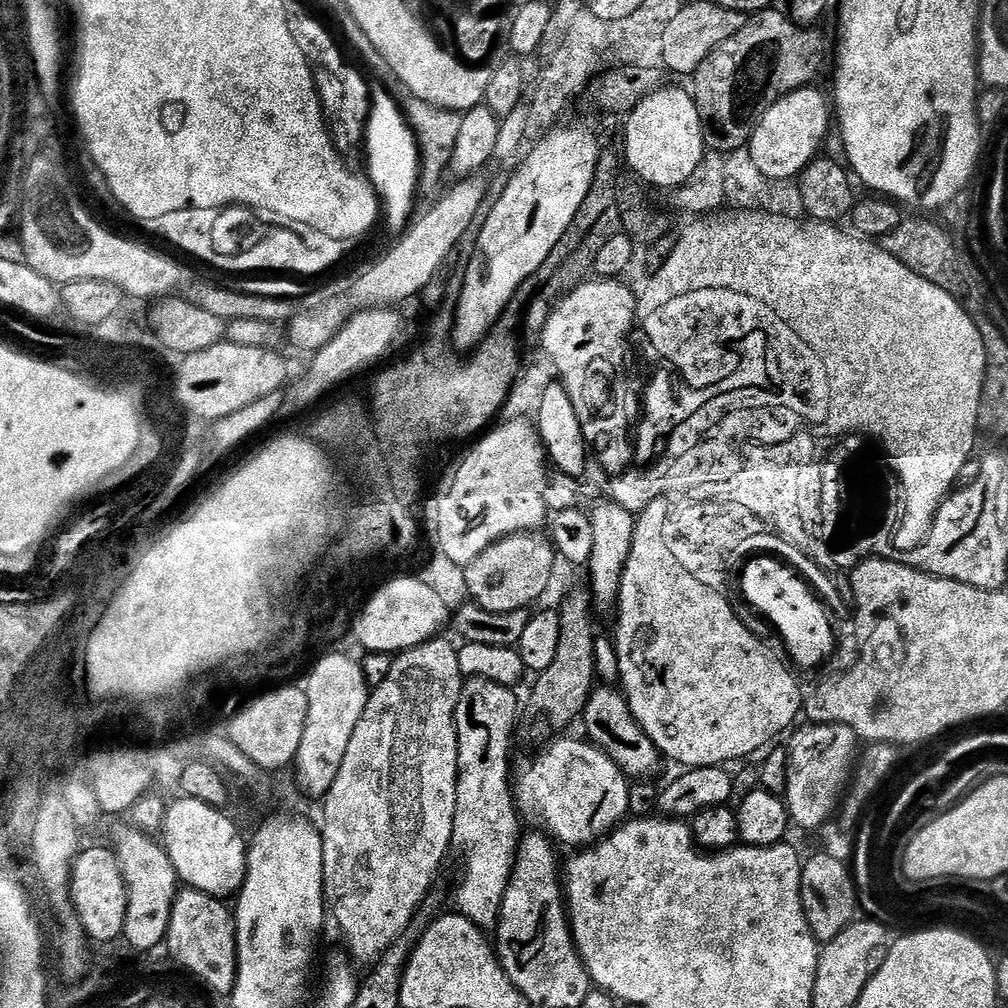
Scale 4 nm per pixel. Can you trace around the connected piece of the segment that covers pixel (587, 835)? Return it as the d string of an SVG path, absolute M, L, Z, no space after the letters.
M568 738L551 741L533 764L521 770L517 780L515 777L514 799L525 825L537 824L537 829L569 844L572 850L580 850L600 843L625 823L630 780L595 744L564 739Z

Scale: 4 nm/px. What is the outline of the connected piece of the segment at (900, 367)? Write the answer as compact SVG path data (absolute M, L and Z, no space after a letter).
M708 214L701 215L699 218L693 219L692 222L693 224L677 238L672 253L667 254L664 262L668 268L661 263L659 266L664 269L664 272L658 268L655 269L655 272L660 275L660 280L656 280L656 284L652 284L652 292L648 292L648 296L642 292L639 293L639 315L646 318L650 314L662 310L664 300L668 300L668 296L676 298L676 292L694 294L694 290L725 288L734 290L738 294L758 298L758 302L770 306L770 310L774 310L778 316L795 326L802 338L808 341L817 341L825 360L826 370L829 371L831 383L835 387L835 405L834 414L831 416L831 425L834 426L836 436L845 438L857 434L856 432L865 432L866 435L881 440L882 448L889 454L897 456L904 480L907 481L908 492L912 495L912 498L908 499L910 515L903 530L902 544L905 549L909 550L919 548L932 532L932 524L936 521L938 510L944 505L953 489L957 487L956 479L961 479L964 476L964 468L973 459L972 439L975 438L976 432L978 433L980 403L983 400L984 379L987 378L988 366L986 346L975 320L950 293L934 286L934 282L914 274L914 270L910 270L902 262L898 262L898 258L886 254L879 243L861 238L851 231L849 231L850 233L843 232L835 223L831 222L827 227L816 227L816 223L810 218L804 224L794 224L789 220L773 219L770 216L762 215L728 215L713 219Z

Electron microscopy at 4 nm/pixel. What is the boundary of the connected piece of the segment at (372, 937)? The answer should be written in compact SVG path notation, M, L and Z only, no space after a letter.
M433 638L416 648L399 653L392 664L392 669L384 676L380 685L371 689L368 705L354 730L354 738L350 738L350 746L346 746L346 758L342 758L342 766L338 770L338 778L334 778L334 786L322 798L324 804L324 824L319 825L322 838L322 858L324 859L324 898L327 911L336 919L344 940L348 943L347 951L351 959L375 962L383 956L384 951L397 938L409 931L412 919L420 908L420 903L428 896L440 867L444 864L448 852L452 848L452 831L454 830L454 814L456 813L456 795L458 794L458 734L456 733L456 707L460 691L464 688L465 677L460 675L458 666L458 648L448 640Z

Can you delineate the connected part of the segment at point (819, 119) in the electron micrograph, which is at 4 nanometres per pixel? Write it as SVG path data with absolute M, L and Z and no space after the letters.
M800 86L781 95L780 101L758 122L746 151L753 166L768 179L791 180L799 177L804 168L817 159L820 147L828 136L828 127L834 124L834 108L816 86Z

